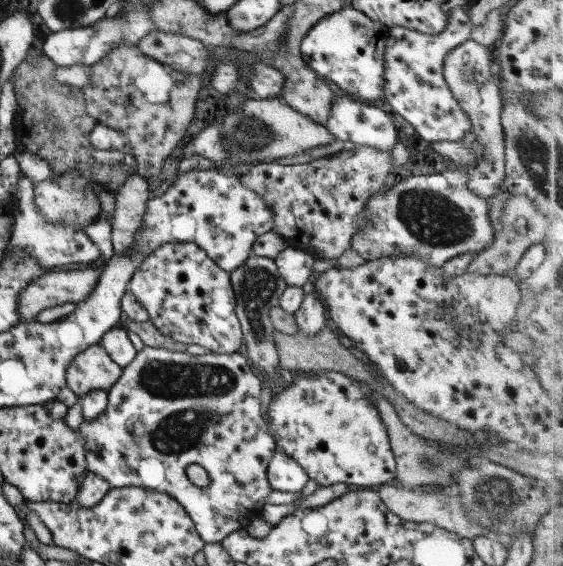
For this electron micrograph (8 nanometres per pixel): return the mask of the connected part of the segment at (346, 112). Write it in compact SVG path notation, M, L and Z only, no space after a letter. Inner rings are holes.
M347 93L335 95L325 127L336 139L354 143L355 146L371 146L379 150L392 150L397 143L399 131L399 126L391 114L375 104L357 101Z

